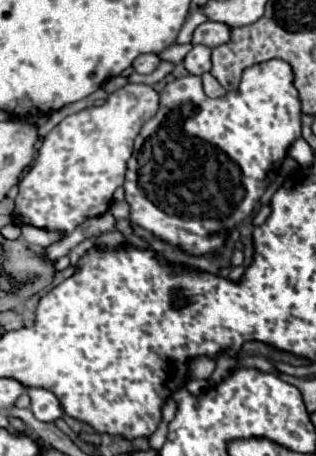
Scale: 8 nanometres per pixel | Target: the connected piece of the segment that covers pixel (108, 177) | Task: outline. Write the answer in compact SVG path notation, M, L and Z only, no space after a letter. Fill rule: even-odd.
M126 84L112 92L102 106L90 106L64 118L48 132L30 172L18 182L16 224L30 224L42 230L72 234L84 220L104 214L112 204L112 194L124 184L126 164L134 150L134 138L146 120L160 106L160 94L148 84Z

